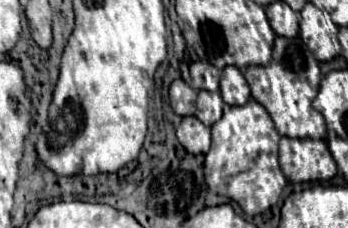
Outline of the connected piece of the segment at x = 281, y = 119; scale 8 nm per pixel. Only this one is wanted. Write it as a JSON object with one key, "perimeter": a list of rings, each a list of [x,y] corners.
{"perimeter":[[[275,38],[273,58],[267,66],[249,66],[245,70],[245,80],[251,88],[251,96],[265,106],[277,132],[287,138],[327,138],[325,118],[313,108],[313,100],[319,90],[321,70],[319,62],[311,50],[301,42],[301,38]]]}

